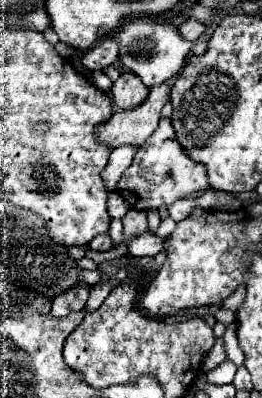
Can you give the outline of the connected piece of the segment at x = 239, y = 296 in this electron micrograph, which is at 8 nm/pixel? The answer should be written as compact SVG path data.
M242 283L228 299L224 299L222 301L222 307L224 309L232 309L232 311L238 311L240 309L240 305L242 305L242 301L244 301L244 297L246 297L246 285Z

